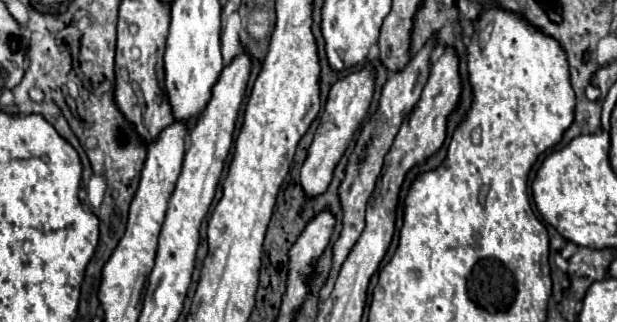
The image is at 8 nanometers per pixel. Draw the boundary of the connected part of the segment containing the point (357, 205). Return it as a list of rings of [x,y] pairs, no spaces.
[[[436,35],[408,61],[408,65],[396,73],[392,73],[382,89],[382,97],[380,97],[380,107],[376,111],[376,115],[370,119],[370,123],[362,129],[358,141],[356,141],[356,147],[354,147],[354,153],[350,155],[350,161],[348,161],[348,167],[346,167],[346,177],[340,185],[340,203],[342,203],[342,211],[344,211],[344,223],[342,223],[342,233],[340,233],[340,239],[334,243],[334,265],[332,265],[332,273],[330,273],[330,279],[326,281],[324,289],[320,291],[320,301],[326,299],[326,295],[330,295],[332,287],[334,287],[334,279],[340,271],[340,265],[344,263],[344,259],[348,257],[348,253],[352,251],[352,247],[356,245],[358,237],[362,235],[364,227],[366,227],[366,221],[364,221],[364,215],[366,215],[366,203],[374,191],[374,185],[380,177],[380,171],[382,171],[382,165],[384,165],[384,157],[386,153],[390,151],[392,147],[392,141],[396,137],[396,133],[400,131],[400,125],[404,121],[404,117],[414,109],[414,105],[418,103],[420,99],[420,93],[422,93],[422,87],[430,75],[430,55],[436,47]]]

